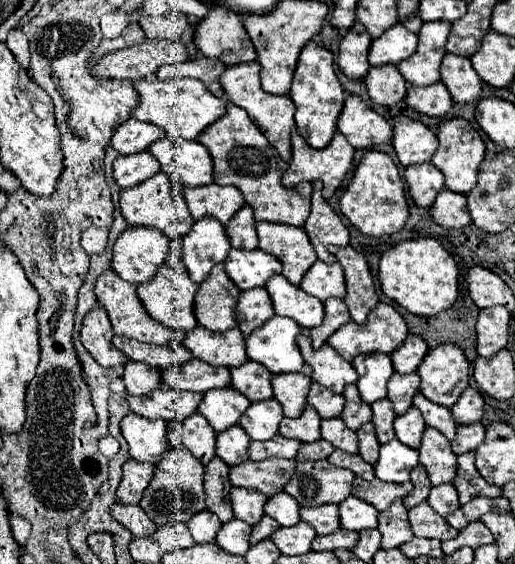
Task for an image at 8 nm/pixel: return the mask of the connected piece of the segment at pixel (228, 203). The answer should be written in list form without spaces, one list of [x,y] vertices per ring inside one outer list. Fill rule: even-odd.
[[[216,183],[202,187],[184,187],[184,197],[194,219],[206,215],[218,219],[222,225],[244,205],[244,197],[236,187],[220,187]]]

